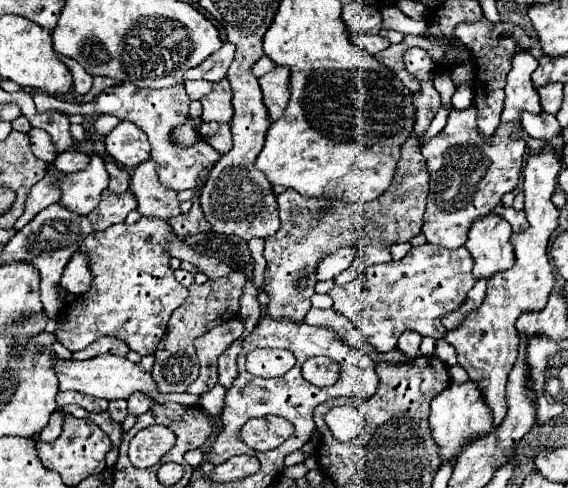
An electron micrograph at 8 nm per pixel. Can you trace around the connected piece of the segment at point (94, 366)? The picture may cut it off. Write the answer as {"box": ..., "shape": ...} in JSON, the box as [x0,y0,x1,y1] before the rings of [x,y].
{"box":[55,355,199,405],"shape":[[[97,355],[91,361],[61,361],[55,359],[55,369],[57,369],[57,377],[59,377],[59,389],[61,391],[79,391],[85,395],[93,395],[93,397],[103,397],[103,399],[129,399],[133,393],[145,393],[147,397],[151,397],[155,403],[181,403],[181,405],[197,405],[199,397],[197,395],[179,395],[179,393],[161,393],[157,389],[157,383],[153,381],[151,373],[143,371],[137,363],[131,363],[125,357],[115,357],[115,355]]]}

